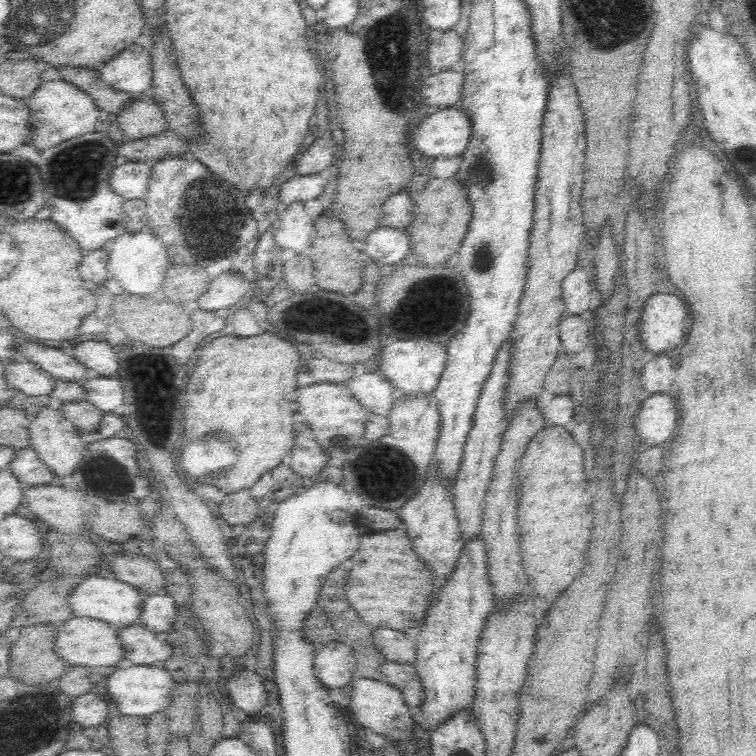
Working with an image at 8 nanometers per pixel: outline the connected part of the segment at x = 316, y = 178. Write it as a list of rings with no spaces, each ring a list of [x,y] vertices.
[[[326,174],[295,175],[279,186],[278,201],[288,207],[296,202],[305,204],[308,200],[314,200],[320,196],[327,184]]]

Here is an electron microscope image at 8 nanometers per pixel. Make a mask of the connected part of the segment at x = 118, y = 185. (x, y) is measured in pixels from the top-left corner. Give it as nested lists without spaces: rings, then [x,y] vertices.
[[[152,160],[122,161],[110,174],[110,185],[124,203],[144,199],[154,166],[156,162]]]

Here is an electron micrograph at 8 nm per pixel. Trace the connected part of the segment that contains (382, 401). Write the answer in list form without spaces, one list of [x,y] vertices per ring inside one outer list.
[[[362,374],[348,380],[346,388],[350,388],[350,395],[358,401],[368,413],[378,413],[388,416],[391,406],[397,397],[386,380],[380,374]]]

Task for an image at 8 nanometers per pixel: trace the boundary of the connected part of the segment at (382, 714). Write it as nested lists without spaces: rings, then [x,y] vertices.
[[[357,677],[351,680],[351,691],[349,694],[349,706],[348,710],[354,714],[354,720],[358,722],[362,727],[367,726],[372,731],[380,735],[384,735],[388,741],[408,741],[412,738],[411,728],[414,726],[414,719],[412,718],[413,709],[409,708],[403,698],[400,691],[386,681],[378,679],[369,679],[366,677]]]

